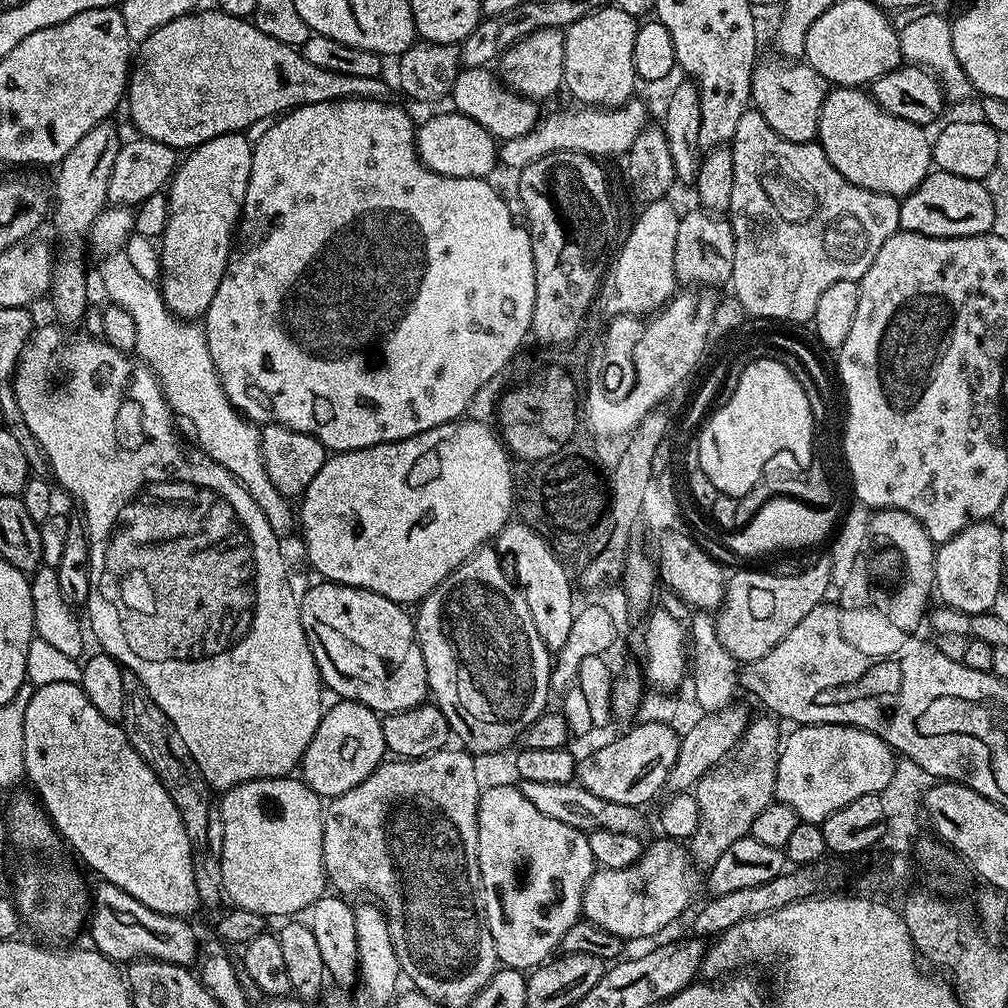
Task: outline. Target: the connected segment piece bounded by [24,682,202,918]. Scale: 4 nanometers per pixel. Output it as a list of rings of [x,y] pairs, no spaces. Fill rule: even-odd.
[[[50,682],[50,686],[36,688],[30,698],[30,706],[26,706],[26,722],[24,723],[24,757],[26,758],[27,783],[32,783],[36,787],[35,795],[48,819],[52,821],[53,828],[57,833],[100,875],[101,881],[118,886],[126,894],[130,894],[138,902],[150,906],[150,910],[161,912],[167,916],[178,916],[181,918],[191,917],[191,912],[201,907],[198,886],[196,885],[195,874],[198,867],[194,859],[193,844],[186,834],[186,828],[182,824],[178,807],[171,801],[170,794],[167,793],[162,782],[153,772],[153,769],[139,756],[138,750],[131,745],[130,739],[117,721],[107,720],[103,714],[90,702],[90,698],[85,694],[83,687],[79,683],[70,682]]]

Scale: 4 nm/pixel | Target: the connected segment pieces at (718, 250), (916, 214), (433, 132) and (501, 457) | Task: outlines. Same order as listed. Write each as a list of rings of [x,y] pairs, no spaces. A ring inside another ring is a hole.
[[[712,210],[695,211],[685,211],[678,222],[678,239],[674,245],[674,274],[681,285],[707,286],[716,290],[719,284],[727,285],[731,281],[734,270],[732,222]]]
[[[941,170],[929,171],[928,177],[900,200],[900,228],[934,238],[983,236],[991,233],[994,202],[984,182],[958,177]]]
[[[449,110],[432,116],[424,125],[416,128],[416,154],[430,170],[443,176],[454,178],[488,178],[491,177],[492,167],[498,164],[498,140],[488,133],[473,118],[466,117],[460,112]]]
[[[461,418],[451,424],[434,426],[422,434],[414,434],[405,440],[395,440],[389,444],[376,444],[372,448],[359,448],[353,452],[337,452],[329,455],[324,461],[322,470],[314,474],[310,486],[298,504],[298,528],[304,531],[304,548],[308,551],[308,560],[317,572],[317,577],[325,581],[346,584],[350,587],[360,587],[376,591],[392,599],[394,603],[403,606],[415,605],[429,596],[458,565],[466,563],[477,548],[495,541],[504,525],[509,523],[511,512],[514,512],[514,472],[510,453],[498,439],[497,433],[488,429],[483,420]]]

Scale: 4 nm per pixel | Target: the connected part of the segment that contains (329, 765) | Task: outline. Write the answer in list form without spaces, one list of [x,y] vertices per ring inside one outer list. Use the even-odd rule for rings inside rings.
[[[337,699],[332,709],[325,711],[318,722],[318,730],[314,730],[314,738],[310,738],[310,746],[306,746],[304,757],[298,765],[299,775],[310,790],[314,790],[321,798],[335,798],[346,794],[346,790],[354,790],[358,782],[366,782],[370,774],[386,759],[388,747],[386,738],[382,738],[381,717],[372,708],[353,700]]]

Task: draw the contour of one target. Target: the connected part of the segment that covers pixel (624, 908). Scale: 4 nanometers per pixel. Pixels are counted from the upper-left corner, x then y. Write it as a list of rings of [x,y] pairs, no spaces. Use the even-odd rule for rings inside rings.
[[[659,838],[651,845],[647,845],[644,855],[639,856],[633,864],[626,866],[625,868],[600,868],[599,870],[593,871],[590,882],[586,886],[584,891],[584,910],[582,913],[583,919],[589,920],[594,926],[598,926],[602,930],[610,930],[610,934],[619,936],[621,940],[625,942],[631,942],[631,940],[644,940],[647,936],[656,936],[663,928],[668,928],[688,907],[692,904],[692,899],[696,896],[696,891],[702,888],[702,876],[700,878],[697,865],[694,863],[687,847],[681,841],[674,840],[671,838]]]

